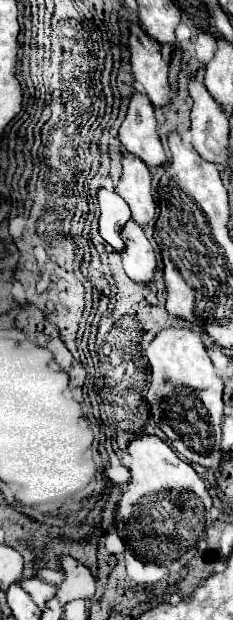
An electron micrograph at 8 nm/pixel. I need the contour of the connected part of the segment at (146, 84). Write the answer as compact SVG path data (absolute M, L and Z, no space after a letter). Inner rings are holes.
M131 25L129 47L135 81L145 89L153 107L165 109L171 105L171 85L161 47L147 35L143 25Z

